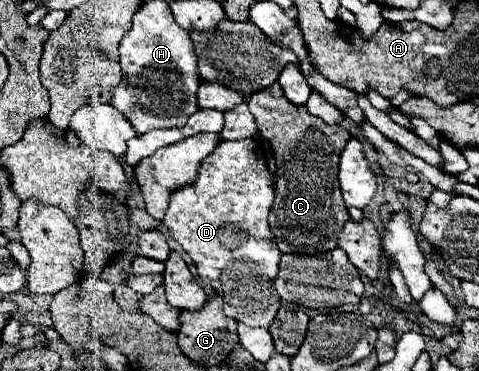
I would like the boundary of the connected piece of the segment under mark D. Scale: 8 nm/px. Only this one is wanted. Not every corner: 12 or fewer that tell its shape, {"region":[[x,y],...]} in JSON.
{"region":[[222,140],[162,220],[224,314],[268,328],[282,252],[260,140]]}

